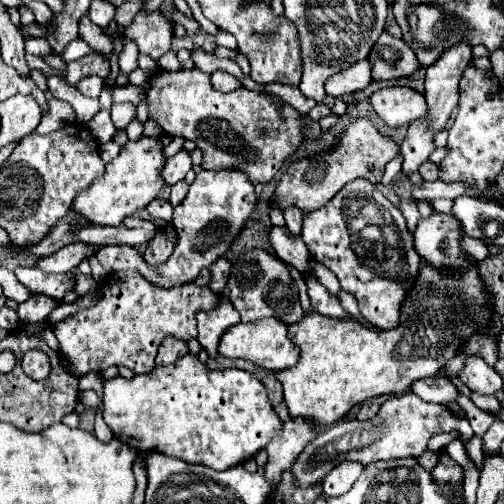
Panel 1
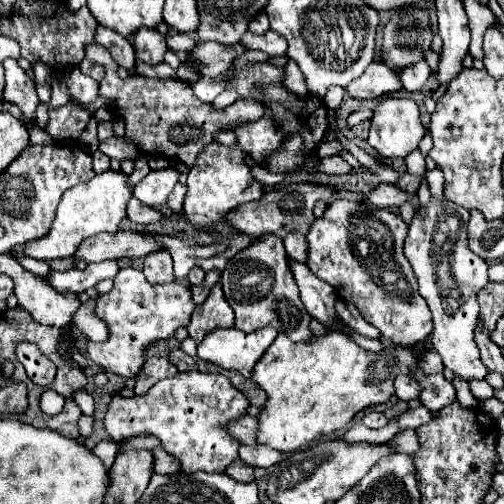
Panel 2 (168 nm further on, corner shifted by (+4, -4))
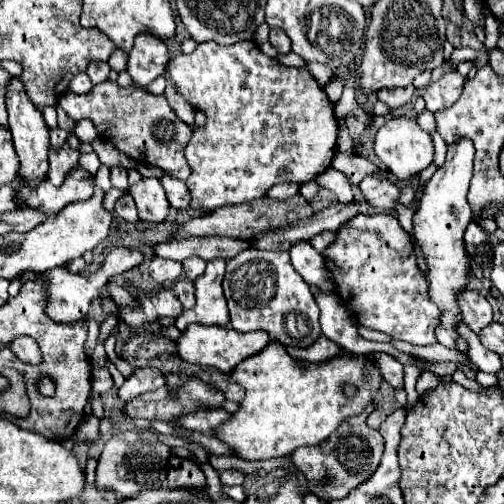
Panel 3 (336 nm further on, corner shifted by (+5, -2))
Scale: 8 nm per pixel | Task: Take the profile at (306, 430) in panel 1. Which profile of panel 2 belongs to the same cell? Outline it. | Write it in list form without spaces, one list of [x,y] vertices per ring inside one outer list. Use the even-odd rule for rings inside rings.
[[[244,416],[242,420],[238,420],[238,424],[234,424],[234,428],[230,430],[238,436],[238,440],[242,440],[242,444],[246,446],[256,446],[256,432],[258,432],[258,418],[254,416]]]

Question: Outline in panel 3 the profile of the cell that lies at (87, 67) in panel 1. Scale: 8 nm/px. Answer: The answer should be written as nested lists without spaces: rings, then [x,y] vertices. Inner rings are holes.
[[[91,62],[87,68],[87,74],[93,84],[101,84],[101,82],[109,80],[109,72],[111,72],[111,68],[107,62]]]

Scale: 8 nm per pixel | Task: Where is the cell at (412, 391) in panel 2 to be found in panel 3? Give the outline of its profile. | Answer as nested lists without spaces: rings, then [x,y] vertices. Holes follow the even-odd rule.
[[[373,352],[373,354],[367,354],[367,358],[377,366],[385,382],[389,382],[393,388],[403,388],[403,364],[401,362],[397,362],[393,356],[385,352]]]

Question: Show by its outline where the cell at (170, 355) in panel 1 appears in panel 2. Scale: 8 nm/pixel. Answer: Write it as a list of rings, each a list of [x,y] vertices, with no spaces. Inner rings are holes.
[[[164,356],[148,358],[144,368],[142,368],[142,376],[138,376],[138,380],[136,380],[134,392],[136,394],[144,394],[156,382],[160,382],[164,378],[170,378],[170,376],[176,376],[176,372],[178,372],[176,366],[168,358],[164,358]]]

